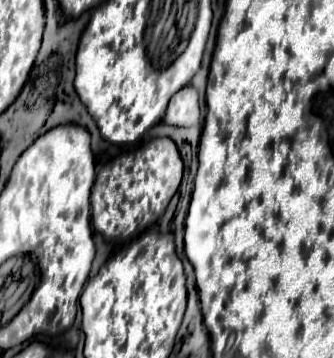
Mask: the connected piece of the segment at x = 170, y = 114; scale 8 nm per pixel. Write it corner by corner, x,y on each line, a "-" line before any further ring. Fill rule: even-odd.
187,84
171,98
163,122
171,126
195,126
199,124
199,118
201,110
197,102
197,90
191,84

